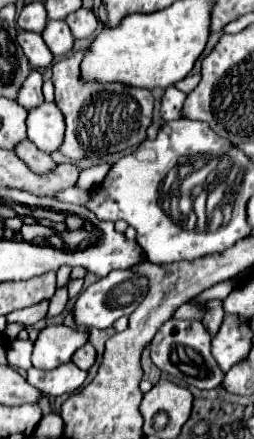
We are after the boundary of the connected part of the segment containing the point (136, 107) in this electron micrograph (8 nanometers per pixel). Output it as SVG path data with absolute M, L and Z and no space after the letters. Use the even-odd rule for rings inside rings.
M85 49L69 53L65 59L53 63L55 103L65 115L67 131L61 153L73 163L87 157L103 157L111 153L137 147L151 125L155 99L149 89L127 89L123 85L85 85L79 79L79 63Z

